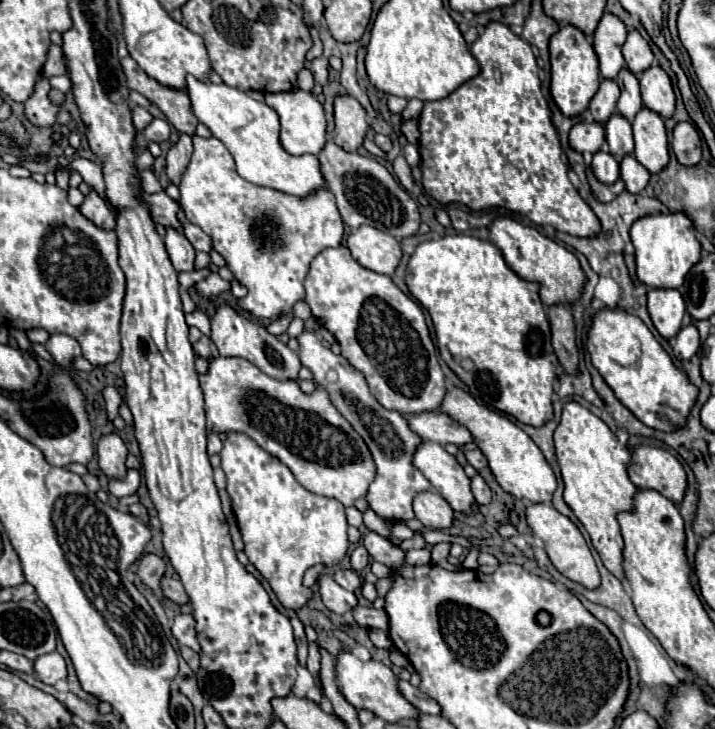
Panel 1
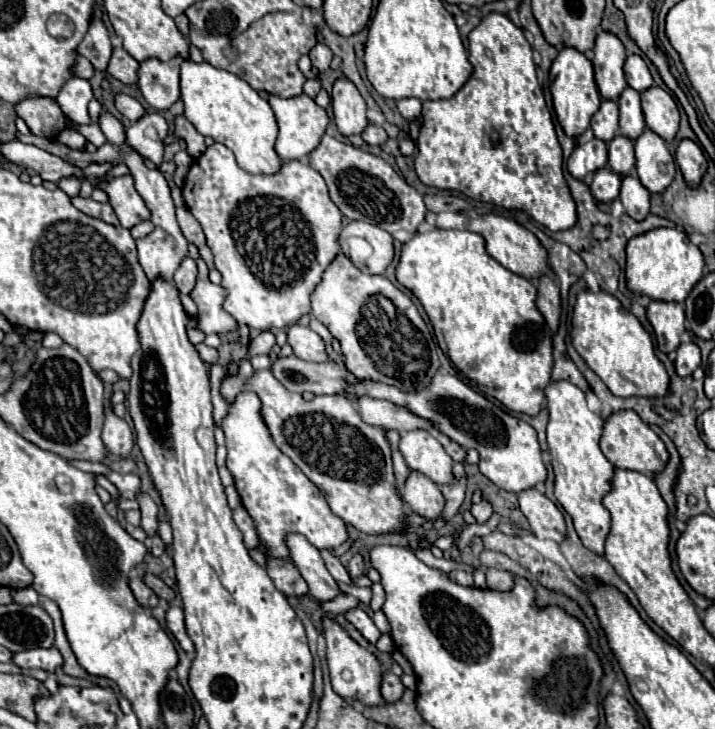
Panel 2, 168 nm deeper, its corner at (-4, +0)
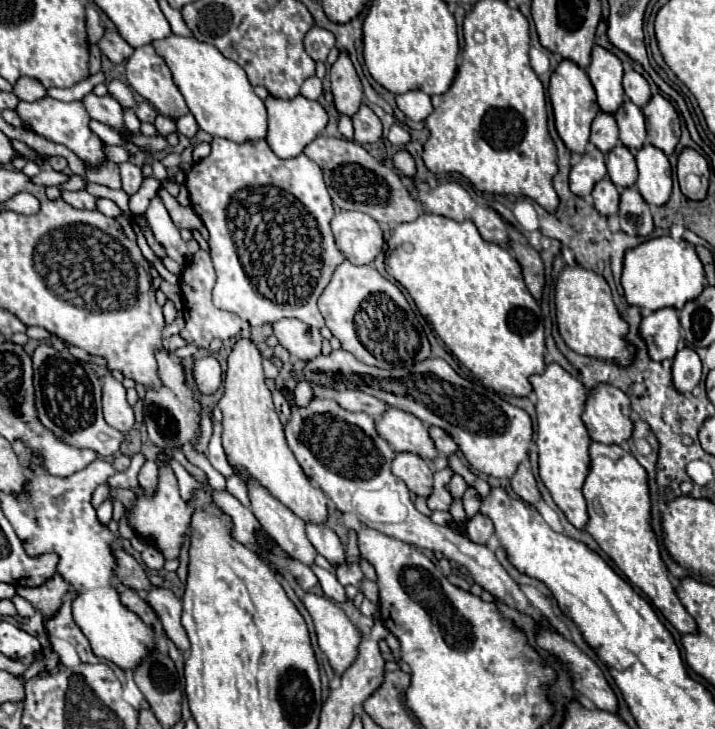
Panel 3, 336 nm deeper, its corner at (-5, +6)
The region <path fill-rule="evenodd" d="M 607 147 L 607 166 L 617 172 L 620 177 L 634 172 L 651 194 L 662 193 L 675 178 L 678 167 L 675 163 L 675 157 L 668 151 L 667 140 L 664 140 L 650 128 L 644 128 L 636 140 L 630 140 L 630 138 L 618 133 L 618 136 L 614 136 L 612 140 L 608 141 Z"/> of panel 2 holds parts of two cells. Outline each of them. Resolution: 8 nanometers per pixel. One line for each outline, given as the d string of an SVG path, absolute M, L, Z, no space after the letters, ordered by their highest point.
M644 128L634 141L635 175L651 194L662 193L675 178L675 157L668 151L667 140L650 128Z
M621 133L614 136L612 140L607 143L608 160L607 166L617 172L620 177L631 174L635 171L635 149L634 141L626 138Z

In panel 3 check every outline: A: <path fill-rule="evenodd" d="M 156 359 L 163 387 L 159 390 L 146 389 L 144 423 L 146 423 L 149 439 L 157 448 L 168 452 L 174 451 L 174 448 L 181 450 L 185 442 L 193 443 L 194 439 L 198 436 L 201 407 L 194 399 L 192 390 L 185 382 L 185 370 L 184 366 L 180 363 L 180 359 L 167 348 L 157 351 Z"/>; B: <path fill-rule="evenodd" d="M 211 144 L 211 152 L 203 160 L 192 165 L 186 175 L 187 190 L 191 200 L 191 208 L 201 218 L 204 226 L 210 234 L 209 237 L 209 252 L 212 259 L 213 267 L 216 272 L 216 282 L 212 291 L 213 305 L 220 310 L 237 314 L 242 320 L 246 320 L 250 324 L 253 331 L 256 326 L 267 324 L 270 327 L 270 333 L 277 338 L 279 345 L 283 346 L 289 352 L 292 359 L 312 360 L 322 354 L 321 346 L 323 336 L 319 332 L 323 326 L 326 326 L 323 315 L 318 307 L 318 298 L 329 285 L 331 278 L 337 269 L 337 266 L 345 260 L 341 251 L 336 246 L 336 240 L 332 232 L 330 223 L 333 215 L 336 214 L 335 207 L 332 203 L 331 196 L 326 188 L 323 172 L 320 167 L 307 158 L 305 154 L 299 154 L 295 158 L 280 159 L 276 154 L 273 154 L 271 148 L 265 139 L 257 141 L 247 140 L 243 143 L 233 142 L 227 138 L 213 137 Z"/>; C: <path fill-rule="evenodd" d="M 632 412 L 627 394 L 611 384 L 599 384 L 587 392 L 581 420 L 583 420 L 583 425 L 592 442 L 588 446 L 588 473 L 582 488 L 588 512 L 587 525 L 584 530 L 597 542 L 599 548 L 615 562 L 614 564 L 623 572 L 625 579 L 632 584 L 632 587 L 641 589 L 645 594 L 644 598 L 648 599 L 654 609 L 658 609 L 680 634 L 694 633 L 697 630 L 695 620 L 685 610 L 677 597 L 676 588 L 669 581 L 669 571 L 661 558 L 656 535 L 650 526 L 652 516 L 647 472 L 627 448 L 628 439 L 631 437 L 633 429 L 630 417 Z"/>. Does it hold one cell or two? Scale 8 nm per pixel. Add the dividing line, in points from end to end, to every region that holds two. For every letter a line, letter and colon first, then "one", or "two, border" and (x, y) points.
A: one
B: two, border (269, 326), (282, 317), (297, 317), (301, 321), (319, 329)
C: two, border (592, 441), (619, 443), (626, 446)

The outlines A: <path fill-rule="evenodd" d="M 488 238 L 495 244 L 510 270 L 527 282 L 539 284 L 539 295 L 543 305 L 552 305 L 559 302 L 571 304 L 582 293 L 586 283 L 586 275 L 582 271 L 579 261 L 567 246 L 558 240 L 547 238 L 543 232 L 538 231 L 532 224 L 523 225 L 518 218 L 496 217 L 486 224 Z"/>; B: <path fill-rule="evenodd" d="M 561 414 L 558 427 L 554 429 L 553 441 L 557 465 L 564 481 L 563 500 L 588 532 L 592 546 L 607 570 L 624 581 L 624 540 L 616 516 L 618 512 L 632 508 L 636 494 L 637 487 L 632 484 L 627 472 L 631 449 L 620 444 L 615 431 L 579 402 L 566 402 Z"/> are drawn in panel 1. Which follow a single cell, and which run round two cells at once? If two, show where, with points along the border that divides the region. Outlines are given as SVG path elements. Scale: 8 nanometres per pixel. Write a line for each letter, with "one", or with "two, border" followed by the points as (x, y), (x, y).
A: one
B: one

